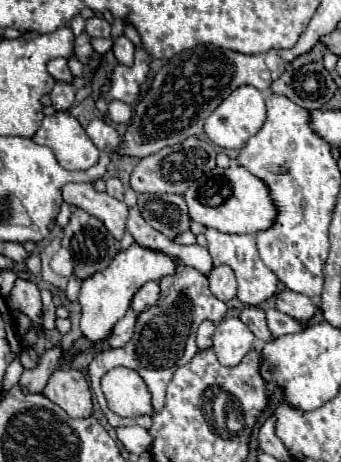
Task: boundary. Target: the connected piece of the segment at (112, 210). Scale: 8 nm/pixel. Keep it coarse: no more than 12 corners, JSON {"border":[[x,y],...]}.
{"border":[[68,183],[64,201],[100,219],[120,241],[128,207],[92,183]]}

